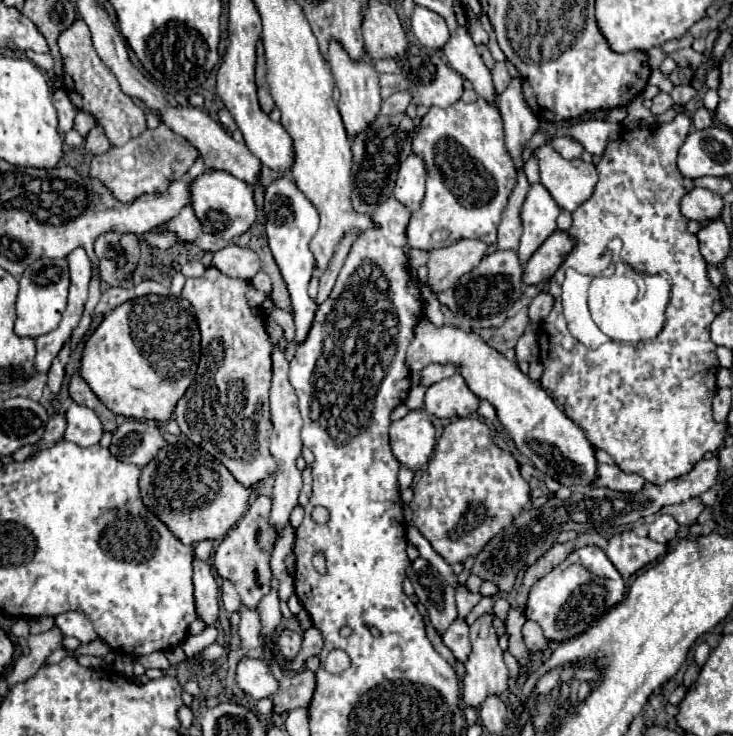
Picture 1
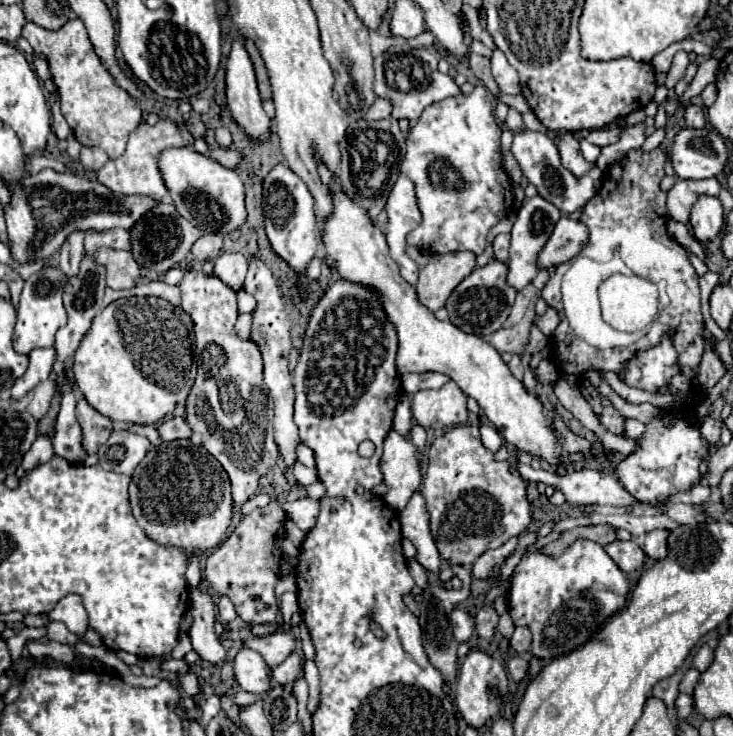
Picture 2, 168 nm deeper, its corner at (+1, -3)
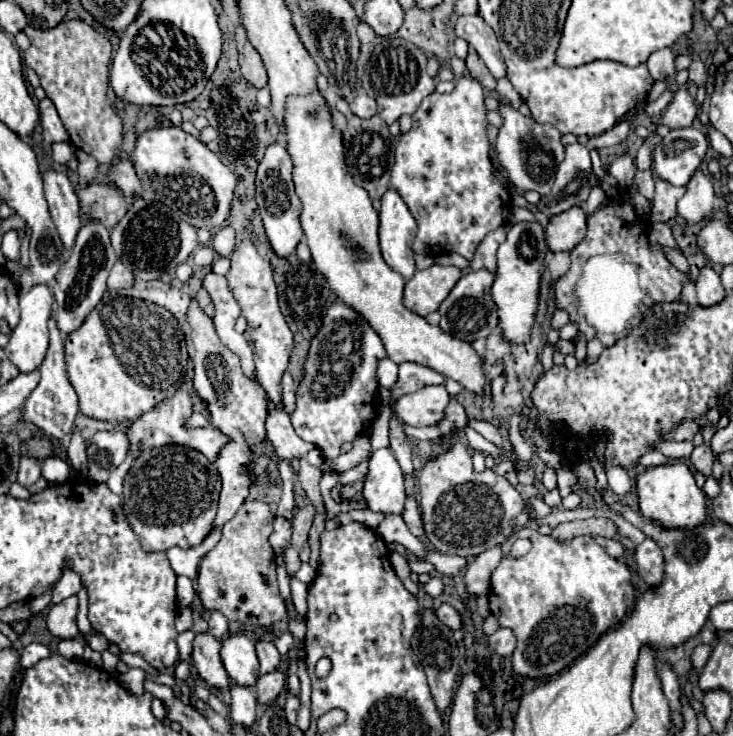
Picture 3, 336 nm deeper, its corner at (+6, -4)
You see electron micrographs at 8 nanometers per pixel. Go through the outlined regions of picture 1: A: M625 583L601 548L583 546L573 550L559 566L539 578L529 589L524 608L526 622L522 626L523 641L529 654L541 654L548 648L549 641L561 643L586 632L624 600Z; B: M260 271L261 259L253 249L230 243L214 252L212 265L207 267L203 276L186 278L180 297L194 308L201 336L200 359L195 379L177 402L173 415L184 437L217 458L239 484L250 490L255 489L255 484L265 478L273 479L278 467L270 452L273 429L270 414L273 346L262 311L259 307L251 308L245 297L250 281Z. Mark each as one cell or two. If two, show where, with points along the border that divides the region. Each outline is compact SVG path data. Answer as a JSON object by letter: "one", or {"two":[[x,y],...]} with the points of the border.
{"A":{"two":[[526,620],[533,620],[542,629],[542,633],[548,641]]},"B":{"two":[[211,265],[226,275],[249,281]]}}

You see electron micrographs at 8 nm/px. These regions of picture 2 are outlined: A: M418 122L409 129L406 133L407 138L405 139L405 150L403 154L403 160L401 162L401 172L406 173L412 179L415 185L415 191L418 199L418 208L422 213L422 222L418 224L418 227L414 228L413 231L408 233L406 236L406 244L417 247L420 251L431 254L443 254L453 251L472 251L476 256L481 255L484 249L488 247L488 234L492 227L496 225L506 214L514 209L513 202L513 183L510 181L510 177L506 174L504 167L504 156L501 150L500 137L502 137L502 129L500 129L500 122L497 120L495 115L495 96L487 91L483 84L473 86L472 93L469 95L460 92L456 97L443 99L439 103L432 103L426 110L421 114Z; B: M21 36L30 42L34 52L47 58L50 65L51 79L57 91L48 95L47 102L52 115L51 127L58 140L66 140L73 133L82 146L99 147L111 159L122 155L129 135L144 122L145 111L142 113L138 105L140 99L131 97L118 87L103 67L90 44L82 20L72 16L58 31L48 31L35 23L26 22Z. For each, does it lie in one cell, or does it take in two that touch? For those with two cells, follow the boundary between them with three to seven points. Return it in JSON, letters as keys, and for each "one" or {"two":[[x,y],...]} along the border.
{"A":"one","B":{"two":[[56,91],[60,112],[73,132]]}}

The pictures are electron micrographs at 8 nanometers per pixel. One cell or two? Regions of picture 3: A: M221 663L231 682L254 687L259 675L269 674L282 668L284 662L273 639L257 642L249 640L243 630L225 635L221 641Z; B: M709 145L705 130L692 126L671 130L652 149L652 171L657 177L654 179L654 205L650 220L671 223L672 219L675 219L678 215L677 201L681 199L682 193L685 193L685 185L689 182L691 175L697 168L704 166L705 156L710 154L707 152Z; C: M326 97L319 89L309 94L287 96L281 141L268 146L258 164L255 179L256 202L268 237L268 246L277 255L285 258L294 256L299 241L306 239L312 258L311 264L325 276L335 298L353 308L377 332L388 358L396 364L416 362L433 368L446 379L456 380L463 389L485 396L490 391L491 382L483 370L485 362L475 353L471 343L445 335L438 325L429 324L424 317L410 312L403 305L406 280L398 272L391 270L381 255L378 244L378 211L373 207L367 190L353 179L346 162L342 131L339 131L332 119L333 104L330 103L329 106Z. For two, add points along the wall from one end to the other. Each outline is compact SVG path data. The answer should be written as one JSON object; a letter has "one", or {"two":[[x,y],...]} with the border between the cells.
{"A":{"two":[[255,642],[255,653],[260,674]]},"B":{"two":[[657,177],[674,185],[682,185],[684,187]]},"C":{"two":[[280,141],[285,146],[290,159],[294,190],[301,202],[299,223],[304,238]]}}

